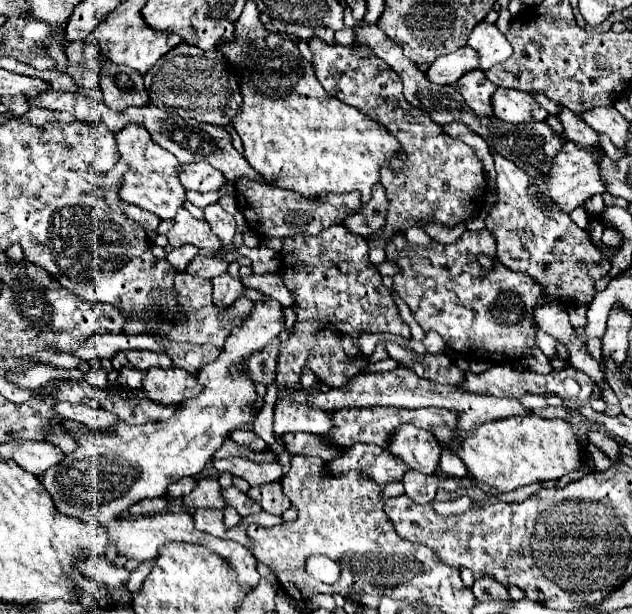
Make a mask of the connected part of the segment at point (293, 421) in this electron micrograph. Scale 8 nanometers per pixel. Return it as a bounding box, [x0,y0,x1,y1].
[275,388,331,434]

